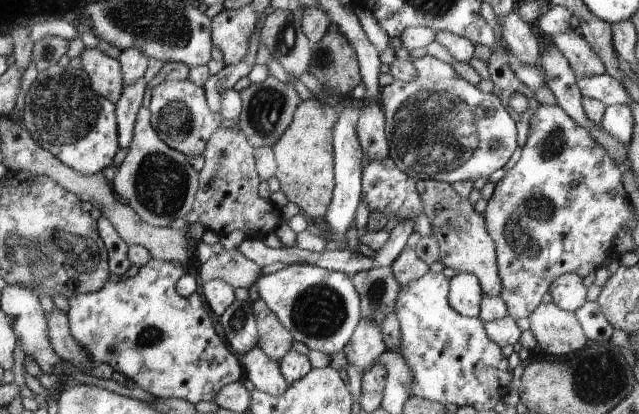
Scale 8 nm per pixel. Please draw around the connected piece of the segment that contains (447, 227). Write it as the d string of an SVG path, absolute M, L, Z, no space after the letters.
M425 179L417 181L422 202L427 202L427 214L435 218L435 240L439 244L439 262L460 273L477 276L483 296L500 297L502 291L501 277L496 261L496 244L486 229L486 220L475 212L468 197L463 197L451 183Z

